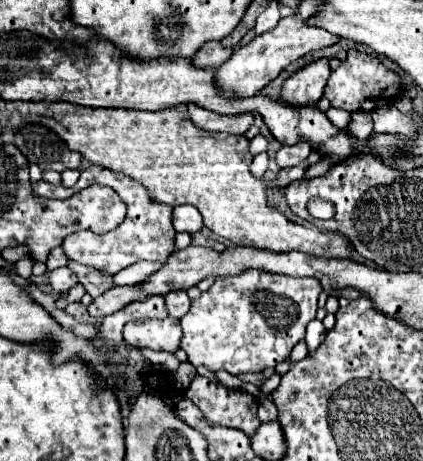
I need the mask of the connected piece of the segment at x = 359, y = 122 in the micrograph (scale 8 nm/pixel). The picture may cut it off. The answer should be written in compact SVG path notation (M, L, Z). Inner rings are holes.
M355 112L351 114L351 122L347 124L347 132L359 140L365 140L373 134L373 122L369 112Z

